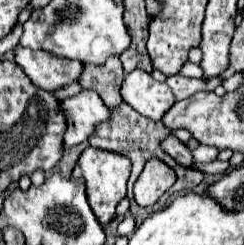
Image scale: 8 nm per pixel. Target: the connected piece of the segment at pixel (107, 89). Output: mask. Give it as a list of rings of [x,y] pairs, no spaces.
[[[111,57],[103,65],[93,65],[93,63],[83,65],[83,73],[77,81],[83,89],[95,91],[107,107],[117,107],[119,103],[123,103],[119,95],[123,75],[125,71],[121,67],[119,57]]]

